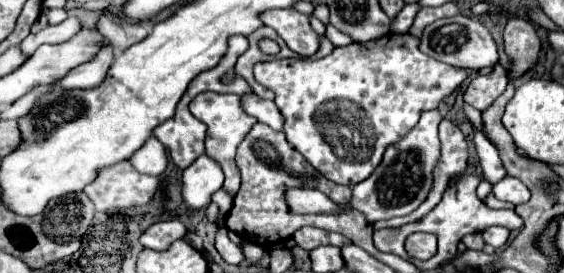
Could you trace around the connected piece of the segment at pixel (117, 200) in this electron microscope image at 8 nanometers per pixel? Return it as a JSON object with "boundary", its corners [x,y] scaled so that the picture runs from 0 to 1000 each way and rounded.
{"boundary":[[[229,590],[183,619],[172,656],[151,685],[151,707],[168,744],[172,773],[215,780],[229,758],[257,751],[282,685],[278,648],[246,641]]]}

